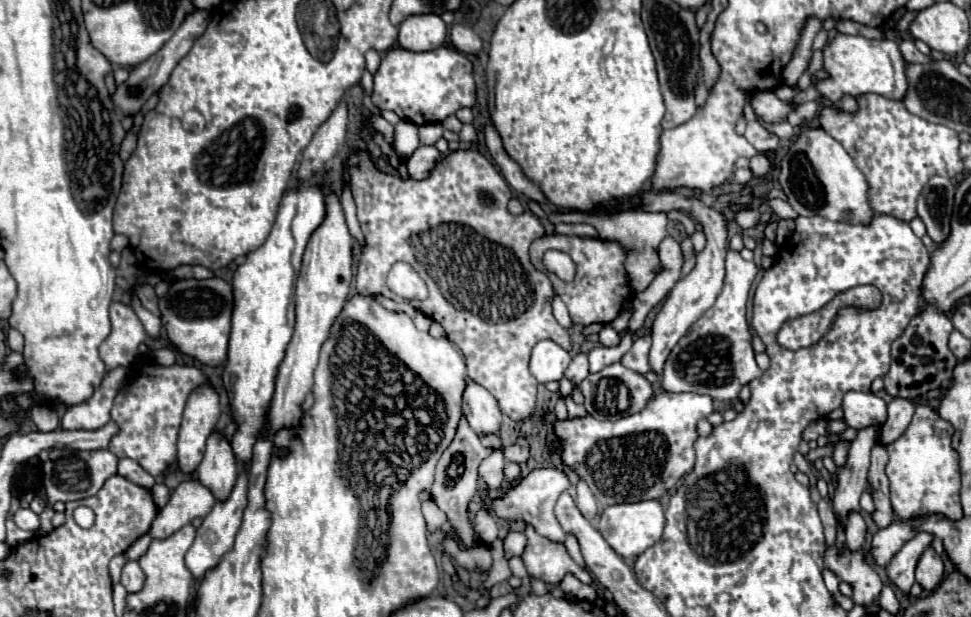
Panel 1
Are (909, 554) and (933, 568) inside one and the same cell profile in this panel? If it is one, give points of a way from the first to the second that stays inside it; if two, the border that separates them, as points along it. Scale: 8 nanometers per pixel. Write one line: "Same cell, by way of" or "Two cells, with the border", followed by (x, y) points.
Two cells, with the border (916, 582), (915, 572), (917, 562), (920, 560), (921, 554), (923, 554), (923, 552), (931, 545)

